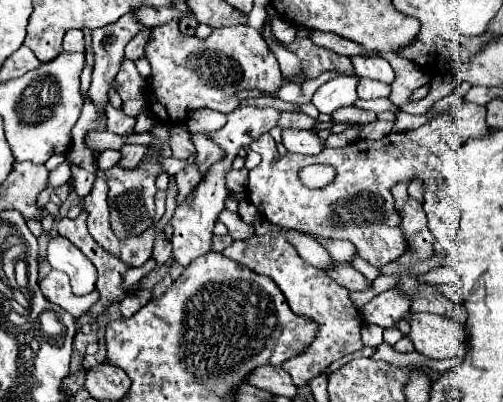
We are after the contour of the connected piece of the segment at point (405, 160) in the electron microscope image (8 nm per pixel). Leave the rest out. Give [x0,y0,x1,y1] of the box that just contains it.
[247,101,487,267]

